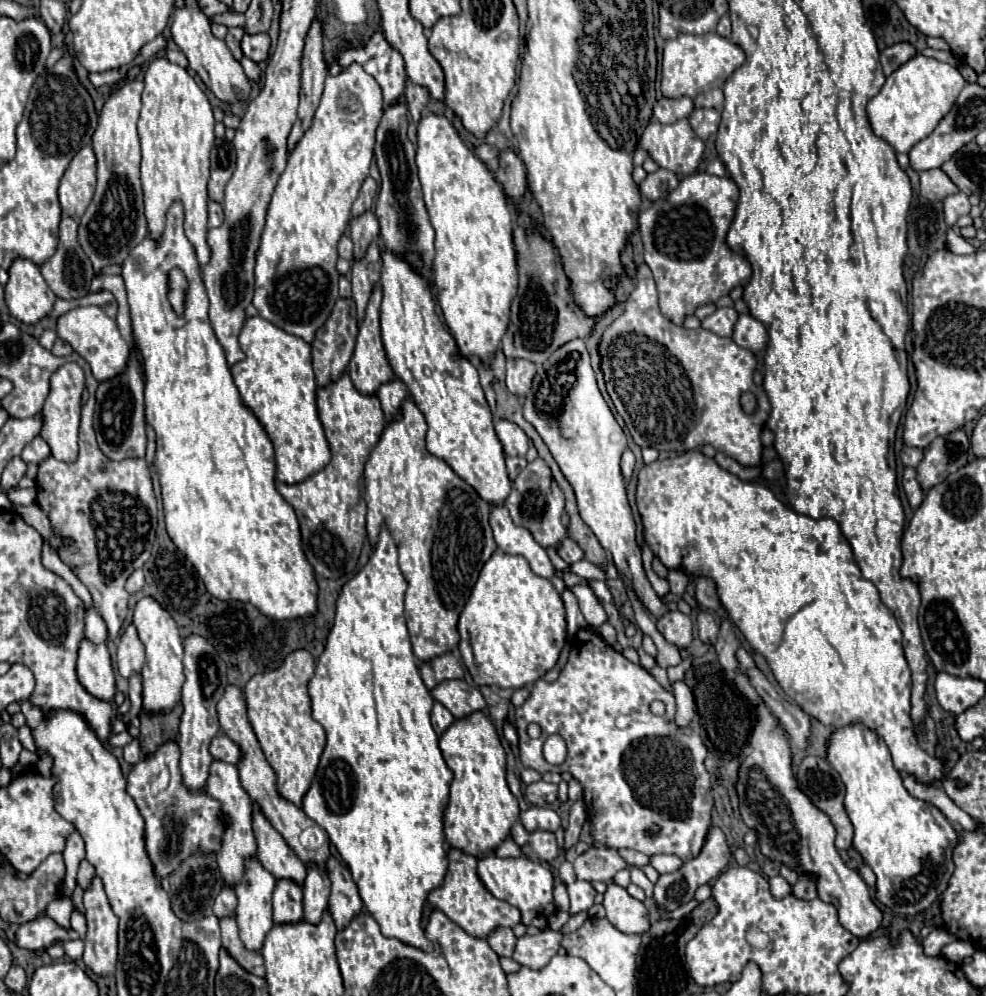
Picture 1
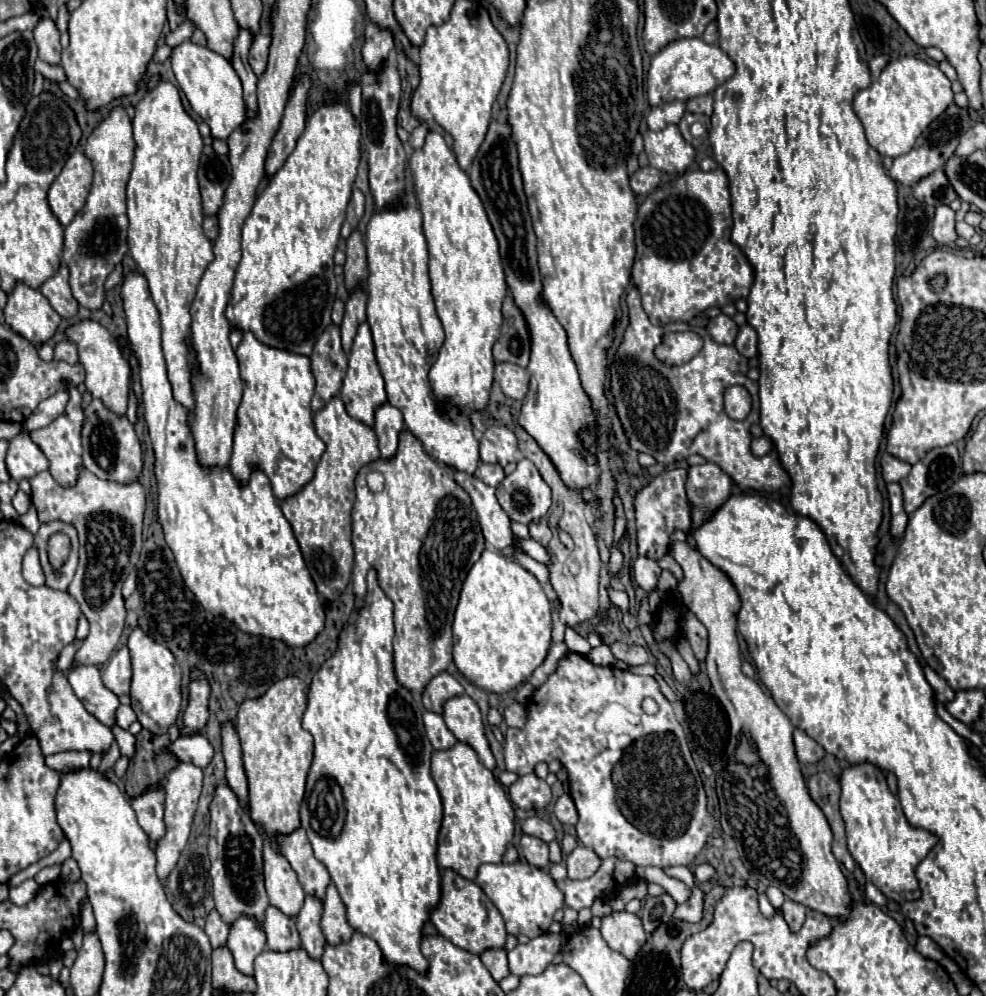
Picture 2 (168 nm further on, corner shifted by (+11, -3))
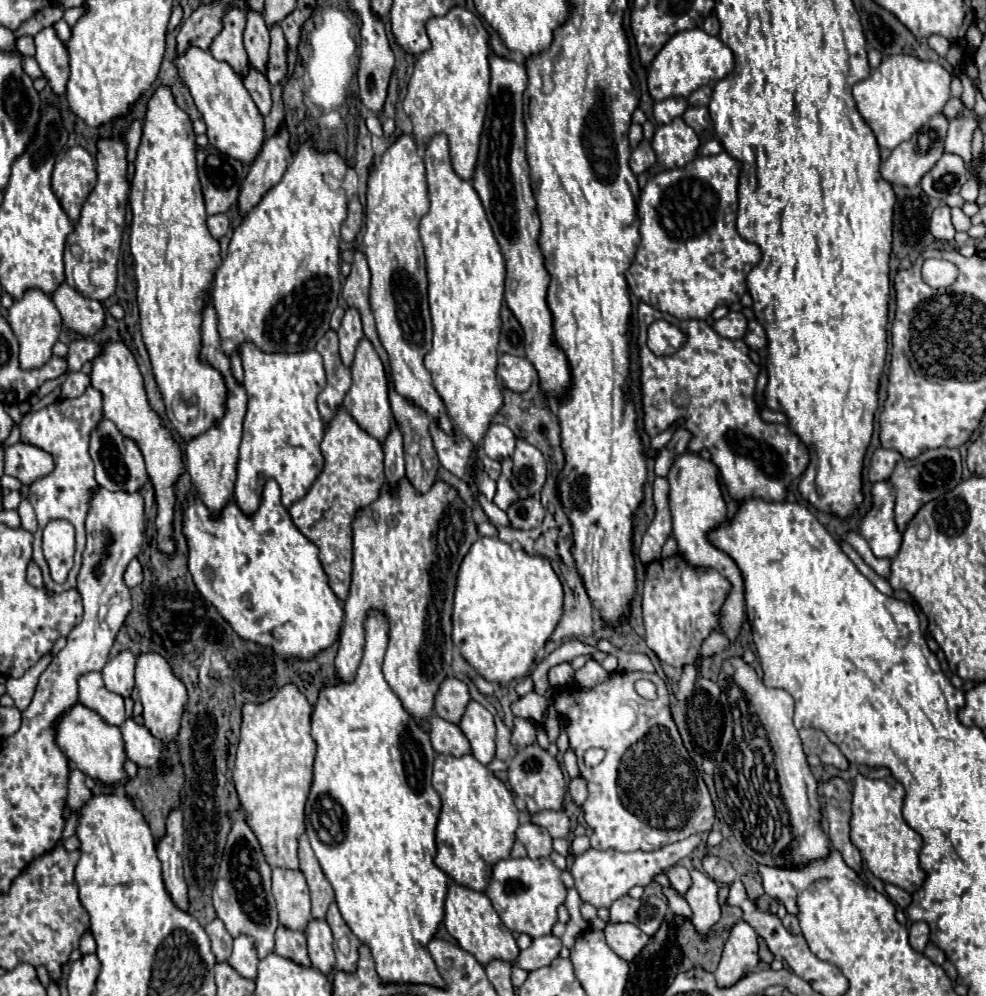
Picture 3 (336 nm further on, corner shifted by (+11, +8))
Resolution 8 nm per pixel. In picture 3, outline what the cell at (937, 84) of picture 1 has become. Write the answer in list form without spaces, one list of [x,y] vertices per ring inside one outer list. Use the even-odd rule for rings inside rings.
[[[890,55],[868,79],[854,85],[852,95],[860,115],[874,131],[878,145],[894,149],[944,109],[950,99],[950,79],[950,73],[940,63],[922,61],[912,55]]]

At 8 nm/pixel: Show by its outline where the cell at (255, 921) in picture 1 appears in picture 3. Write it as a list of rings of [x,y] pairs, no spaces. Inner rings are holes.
[[[238,935],[234,939],[234,949],[232,949],[232,957],[228,959],[228,963],[242,975],[248,979],[256,977],[256,965],[258,965],[258,955],[256,955],[256,945],[254,939],[250,935]]]

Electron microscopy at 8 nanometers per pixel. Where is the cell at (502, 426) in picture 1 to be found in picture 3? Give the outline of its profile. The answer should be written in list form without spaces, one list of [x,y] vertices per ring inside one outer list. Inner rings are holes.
[[[502,423],[490,425],[490,429],[484,435],[484,451],[490,459],[502,461],[504,457],[512,457],[514,445],[516,445],[514,433]]]

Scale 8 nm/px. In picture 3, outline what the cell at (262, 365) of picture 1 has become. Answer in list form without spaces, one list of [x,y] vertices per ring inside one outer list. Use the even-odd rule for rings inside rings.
[[[246,341],[240,347],[240,353],[244,365],[244,387],[248,393],[248,411],[244,417],[234,499],[240,509],[252,513],[260,501],[264,481],[276,479],[282,491],[282,505],[290,507],[306,495],[324,465],[320,453],[324,421],[316,409],[316,397],[326,385],[322,357],[316,351],[266,353],[252,341]]]

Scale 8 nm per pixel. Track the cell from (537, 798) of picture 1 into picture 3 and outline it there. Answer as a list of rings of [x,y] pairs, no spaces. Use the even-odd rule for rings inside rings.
[[[530,745],[528,749],[522,749],[520,753],[512,755],[510,767],[508,767],[508,783],[512,791],[526,801],[526,807],[530,813],[538,813],[544,809],[562,809],[562,799],[564,799],[564,775],[558,767],[558,761],[550,757],[548,751],[540,749],[538,745]]]

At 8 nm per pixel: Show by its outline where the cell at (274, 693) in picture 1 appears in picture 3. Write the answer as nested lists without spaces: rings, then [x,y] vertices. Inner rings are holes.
[[[296,683],[282,685],[272,699],[264,703],[246,703],[242,707],[242,729],[236,755],[234,783],[242,807],[248,811],[248,825],[256,833],[264,855],[272,867],[298,869],[298,837],[304,833],[304,805],[312,785],[312,763],[316,743],[310,735],[310,713],[312,707]]]

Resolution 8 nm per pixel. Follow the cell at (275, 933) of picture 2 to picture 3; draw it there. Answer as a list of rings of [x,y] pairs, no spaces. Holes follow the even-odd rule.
[[[278,925],[276,929],[276,953],[282,957],[288,957],[300,965],[310,965],[308,953],[306,953],[306,935],[302,931],[292,931],[284,925]]]

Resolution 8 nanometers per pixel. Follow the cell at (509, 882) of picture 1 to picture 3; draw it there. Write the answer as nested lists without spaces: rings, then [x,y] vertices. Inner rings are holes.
[[[510,857],[494,865],[490,883],[486,887],[486,895],[490,897],[502,923],[510,931],[540,937],[552,931],[552,925],[556,923],[556,909],[560,903],[564,903],[566,889],[560,879],[560,869],[556,869],[548,857],[536,861],[532,861],[530,857],[524,859]]]

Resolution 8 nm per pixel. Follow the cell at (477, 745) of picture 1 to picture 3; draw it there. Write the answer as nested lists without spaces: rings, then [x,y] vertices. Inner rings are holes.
[[[440,753],[434,761],[432,785],[442,799],[442,813],[436,827],[438,853],[434,863],[456,883],[474,891],[484,891],[492,865],[510,857],[514,833],[518,829],[518,807],[506,783],[498,779],[474,755],[452,757]]]

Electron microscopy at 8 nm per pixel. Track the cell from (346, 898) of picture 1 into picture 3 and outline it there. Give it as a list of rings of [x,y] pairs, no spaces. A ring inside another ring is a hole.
[[[336,901],[330,903],[326,921],[334,933],[334,953],[336,953],[336,969],[340,971],[354,971],[358,959],[360,939],[350,931],[346,921],[342,919]]]

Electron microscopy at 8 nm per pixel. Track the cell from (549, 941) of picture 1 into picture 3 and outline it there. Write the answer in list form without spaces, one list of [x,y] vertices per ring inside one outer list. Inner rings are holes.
[[[544,935],[544,937],[536,937],[532,939],[532,945],[524,951],[520,951],[520,955],[516,957],[516,965],[524,971],[532,971],[544,965],[550,965],[558,953],[560,953],[560,939],[556,935]]]

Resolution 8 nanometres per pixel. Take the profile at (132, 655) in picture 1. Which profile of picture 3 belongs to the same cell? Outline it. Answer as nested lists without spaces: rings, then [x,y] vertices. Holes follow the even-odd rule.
[[[120,651],[116,657],[112,657],[102,669],[106,687],[122,697],[130,697],[134,689],[134,665],[136,657],[130,651]]]

